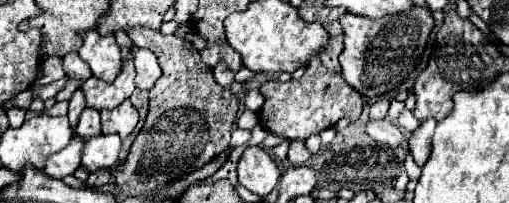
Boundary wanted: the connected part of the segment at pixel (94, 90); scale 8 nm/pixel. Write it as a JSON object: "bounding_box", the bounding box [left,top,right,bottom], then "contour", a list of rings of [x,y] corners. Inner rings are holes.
{"bounding_box":[81,58,135,112],"contour":[[[133,58],[127,60],[127,64],[121,68],[121,72],[119,72],[119,76],[115,78],[113,84],[107,84],[107,82],[91,76],[81,86],[87,106],[95,108],[99,112],[119,106],[123,100],[127,100],[133,94],[133,90],[135,90],[133,78],[135,78]]]}

